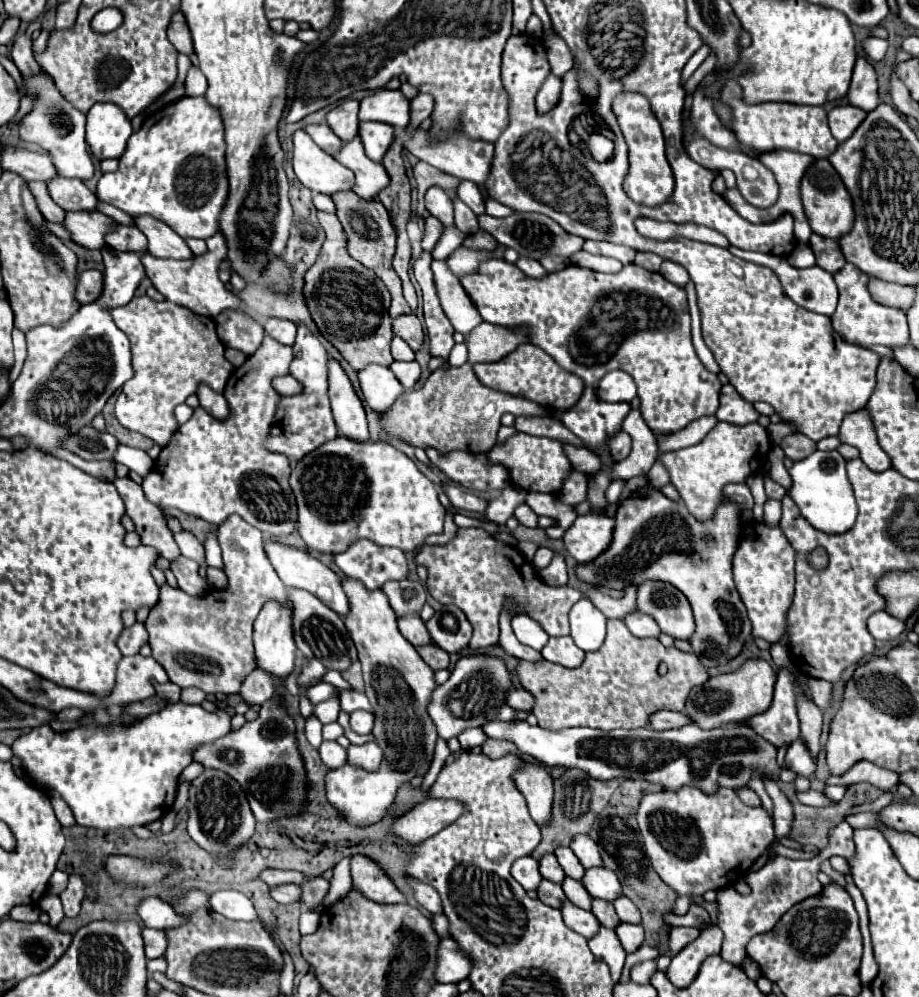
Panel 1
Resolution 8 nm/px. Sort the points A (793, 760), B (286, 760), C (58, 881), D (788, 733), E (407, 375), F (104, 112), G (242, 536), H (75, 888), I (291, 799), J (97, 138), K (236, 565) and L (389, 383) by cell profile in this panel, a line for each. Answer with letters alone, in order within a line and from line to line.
A
B I
C
D
E
F J
G K
H
L

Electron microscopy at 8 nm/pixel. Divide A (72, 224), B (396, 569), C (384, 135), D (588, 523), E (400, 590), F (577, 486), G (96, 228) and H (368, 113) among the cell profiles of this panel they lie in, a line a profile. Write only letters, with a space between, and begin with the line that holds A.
A G
B
C
D
E
F
H

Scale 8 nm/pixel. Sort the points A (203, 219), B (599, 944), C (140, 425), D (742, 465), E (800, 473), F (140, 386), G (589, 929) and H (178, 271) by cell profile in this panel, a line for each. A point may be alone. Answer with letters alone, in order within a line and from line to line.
A
B
C F
D
E
G
H

